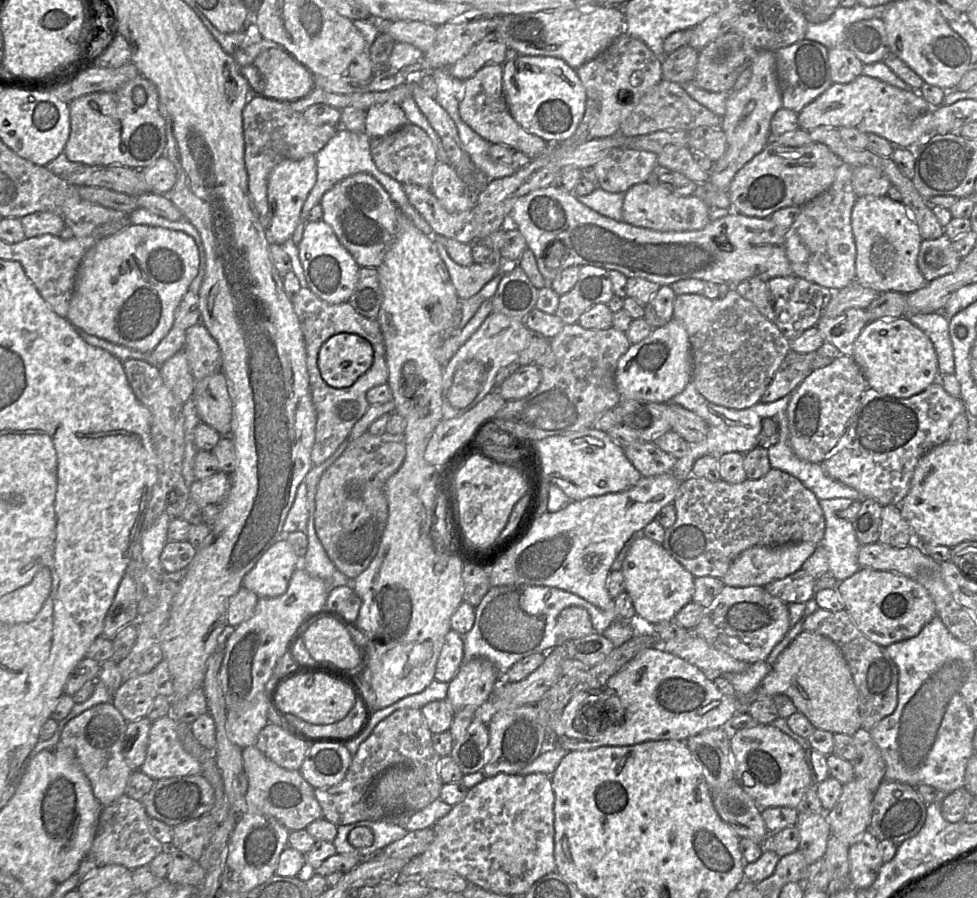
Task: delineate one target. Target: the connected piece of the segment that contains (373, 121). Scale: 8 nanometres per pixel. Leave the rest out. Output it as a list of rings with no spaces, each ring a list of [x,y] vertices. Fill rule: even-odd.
[[[384,103],[366,111],[365,133],[369,138],[387,135],[408,123],[400,105]]]

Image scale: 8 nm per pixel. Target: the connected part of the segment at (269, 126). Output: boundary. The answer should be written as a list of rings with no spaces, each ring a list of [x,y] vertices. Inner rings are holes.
[[[252,97],[242,111],[244,135],[244,164],[248,176],[248,189],[265,231],[269,225],[269,203],[267,197],[268,177],[273,168],[284,159],[300,160],[307,155],[316,155],[335,135],[339,125],[312,125],[302,112],[293,110],[288,102]]]

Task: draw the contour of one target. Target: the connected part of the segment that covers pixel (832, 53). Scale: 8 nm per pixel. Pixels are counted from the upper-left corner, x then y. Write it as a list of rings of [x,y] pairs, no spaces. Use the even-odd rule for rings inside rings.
[[[847,47],[828,49],[830,77],[833,83],[847,84],[862,74],[864,64]]]

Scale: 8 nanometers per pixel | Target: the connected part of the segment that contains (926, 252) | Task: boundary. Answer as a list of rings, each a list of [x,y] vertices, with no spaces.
[[[945,234],[936,239],[922,240],[917,265],[927,282],[954,272],[961,258]]]

